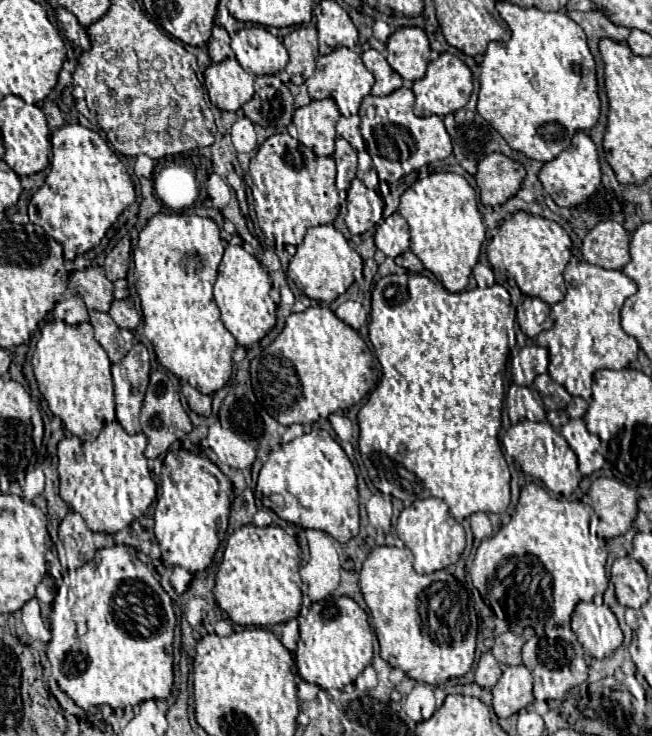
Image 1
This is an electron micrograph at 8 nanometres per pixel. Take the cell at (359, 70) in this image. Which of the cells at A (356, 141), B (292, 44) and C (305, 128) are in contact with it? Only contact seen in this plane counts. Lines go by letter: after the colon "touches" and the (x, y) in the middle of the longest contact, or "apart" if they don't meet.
A: touches (349, 115)
B: touches (314, 70)
C: touches (333, 100)

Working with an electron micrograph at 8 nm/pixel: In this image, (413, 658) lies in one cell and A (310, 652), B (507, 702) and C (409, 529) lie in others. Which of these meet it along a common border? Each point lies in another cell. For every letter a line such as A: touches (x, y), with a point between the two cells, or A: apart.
A: touches (371, 625)
B: apart
C: touches (417, 571)

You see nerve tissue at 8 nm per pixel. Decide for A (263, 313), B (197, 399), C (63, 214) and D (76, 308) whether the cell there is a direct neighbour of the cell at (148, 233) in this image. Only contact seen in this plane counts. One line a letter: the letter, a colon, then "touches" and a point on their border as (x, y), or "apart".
A: touches (216, 302)
B: touches (196, 388)
C: apart
D: apart

